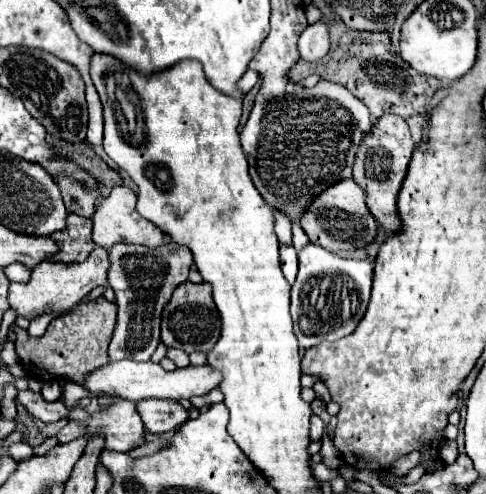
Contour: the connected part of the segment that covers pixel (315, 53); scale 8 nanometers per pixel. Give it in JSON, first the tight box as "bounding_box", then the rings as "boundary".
{"bounding_box":[298,21,330,61],"boundary":[[[322,21],[308,25],[300,39],[298,39],[298,51],[300,51],[300,59],[304,61],[318,61],[328,53],[330,41],[328,41],[328,29]]]}

